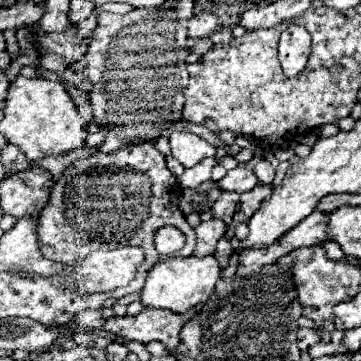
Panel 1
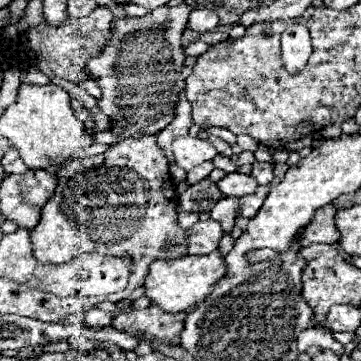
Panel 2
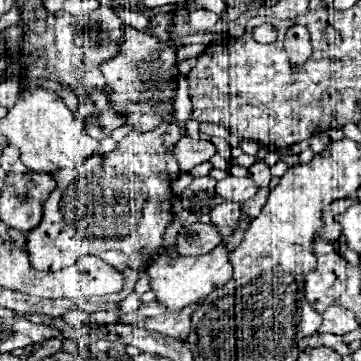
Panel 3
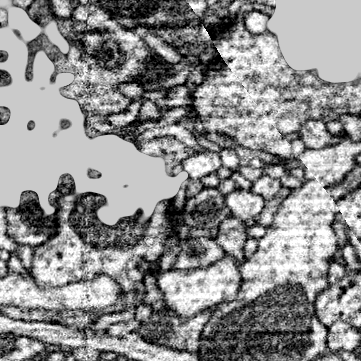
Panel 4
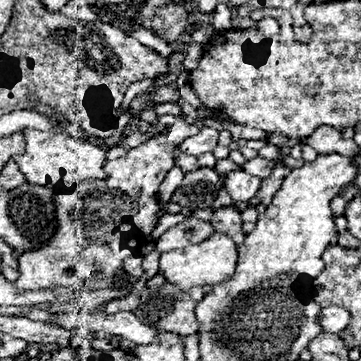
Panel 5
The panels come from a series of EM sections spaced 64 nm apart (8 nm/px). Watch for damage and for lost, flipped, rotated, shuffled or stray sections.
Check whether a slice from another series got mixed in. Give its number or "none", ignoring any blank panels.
none

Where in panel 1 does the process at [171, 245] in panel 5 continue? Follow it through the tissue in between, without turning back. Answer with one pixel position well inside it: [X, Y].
[209, 232]

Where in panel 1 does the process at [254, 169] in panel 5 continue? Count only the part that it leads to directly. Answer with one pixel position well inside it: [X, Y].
[265, 173]

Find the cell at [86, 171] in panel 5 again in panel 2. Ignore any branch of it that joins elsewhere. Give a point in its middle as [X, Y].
[43, 125]

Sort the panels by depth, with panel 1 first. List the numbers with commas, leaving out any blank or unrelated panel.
1, 2, 3, 4, 5

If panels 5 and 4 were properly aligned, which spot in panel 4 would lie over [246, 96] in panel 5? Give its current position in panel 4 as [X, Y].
[250, 117]

